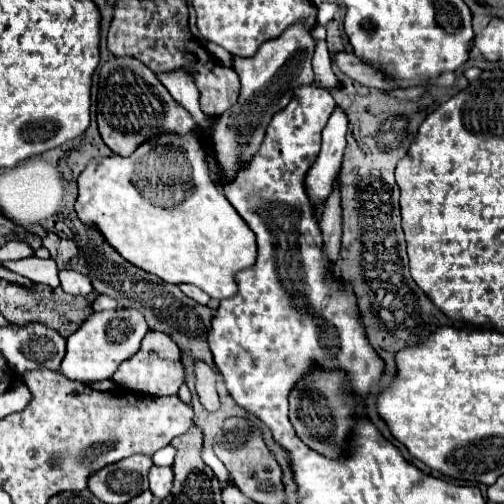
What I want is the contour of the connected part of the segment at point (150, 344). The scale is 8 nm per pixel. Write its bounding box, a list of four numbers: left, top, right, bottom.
[112,331,184,397]

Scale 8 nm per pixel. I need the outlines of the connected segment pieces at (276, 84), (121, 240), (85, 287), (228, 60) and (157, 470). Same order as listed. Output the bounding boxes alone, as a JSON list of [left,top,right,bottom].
[[208,23,314,183],[74,133,256,301],[60,271,94,295],[208,45,232,67],[150,465,174,499]]

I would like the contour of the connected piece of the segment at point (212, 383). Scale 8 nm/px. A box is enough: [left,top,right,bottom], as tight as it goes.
[196,361,220,411]

